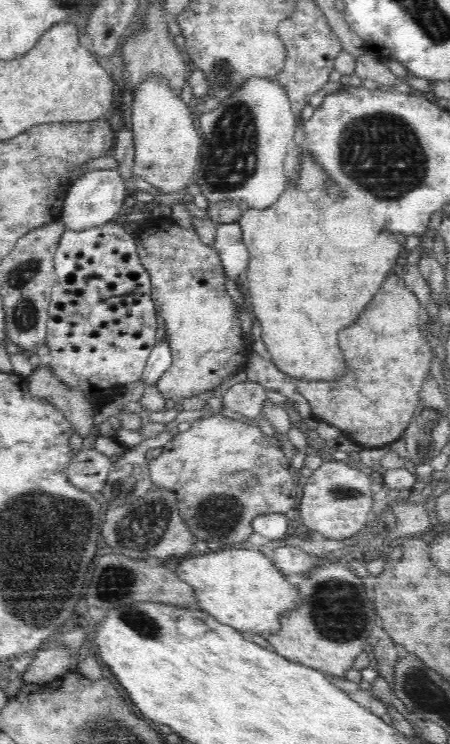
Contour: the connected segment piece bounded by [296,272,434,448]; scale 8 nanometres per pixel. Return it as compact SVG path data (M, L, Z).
M394 272L384 280L380 290L365 307L361 315L364 318L359 318L354 323L356 326L352 326L352 330L344 328L344 334L340 334L339 347L344 352L344 358L352 362L348 366L354 368L348 368L346 375L332 381L297 380L296 388L311 406L314 419L335 425L342 434L363 448L378 448L405 436L413 412L420 402L420 390L426 378L430 376L434 352L428 343L429 336L420 330L421 326L429 324L429 314L398 273Z

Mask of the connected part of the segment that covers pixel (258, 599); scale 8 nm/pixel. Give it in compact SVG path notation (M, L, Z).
M222 548L204 552L182 561L174 573L192 586L198 599L197 608L240 632L263 636L278 633L280 616L299 608L296 588L284 580L271 558L256 548Z

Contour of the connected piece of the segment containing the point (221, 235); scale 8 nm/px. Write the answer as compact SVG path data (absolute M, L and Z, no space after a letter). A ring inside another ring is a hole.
M238 223L220 224L215 228L214 249L219 253L227 276L236 280L247 270L249 251L243 242L243 232Z

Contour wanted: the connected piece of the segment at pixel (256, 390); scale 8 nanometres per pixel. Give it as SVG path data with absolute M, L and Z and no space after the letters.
M240 378L240 382L232 382L223 396L225 408L239 412L248 418L259 418L261 410L266 404L266 387L260 382L254 382L251 378Z

